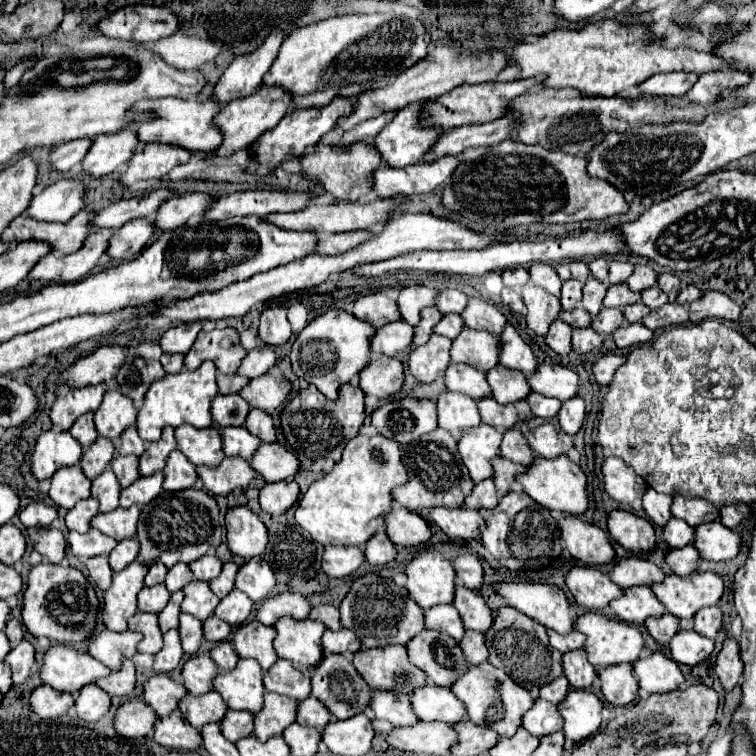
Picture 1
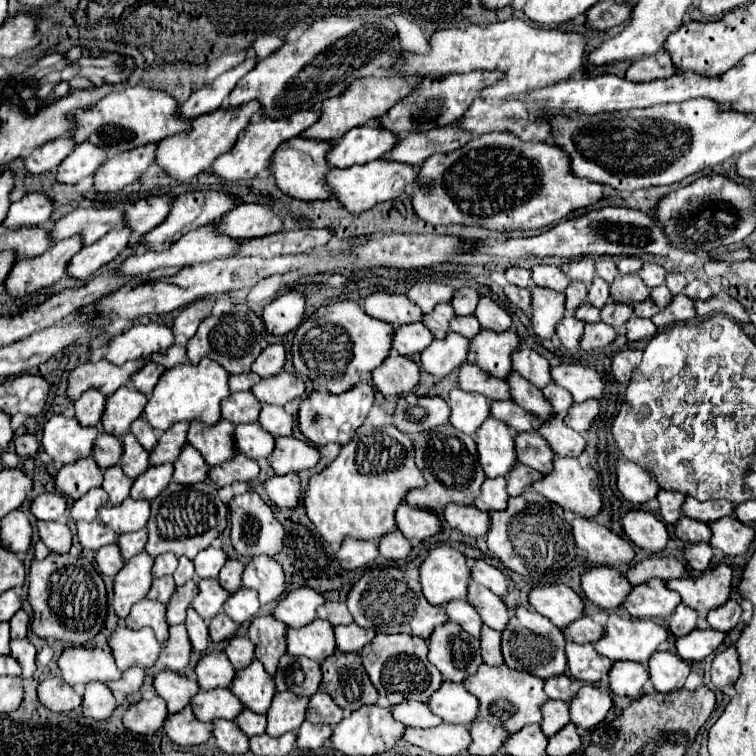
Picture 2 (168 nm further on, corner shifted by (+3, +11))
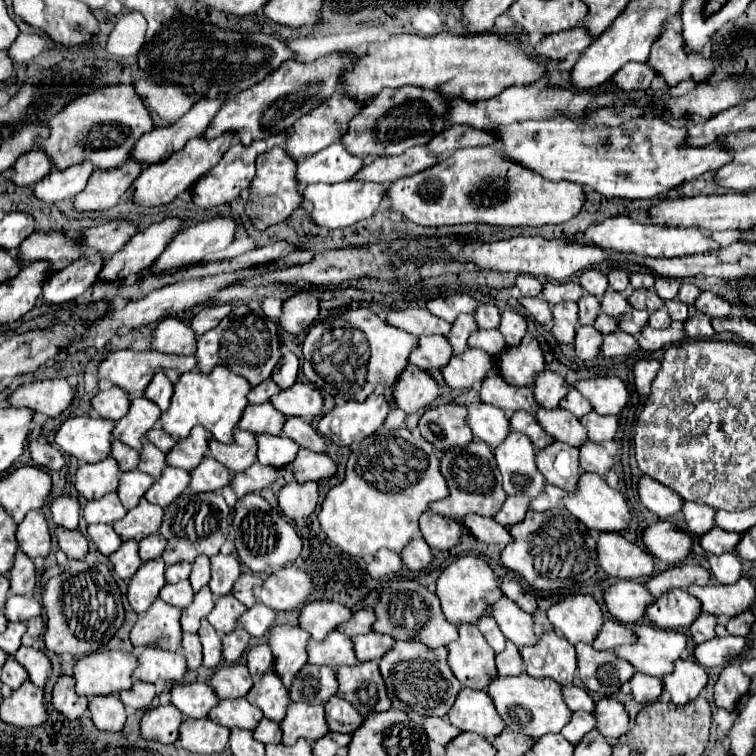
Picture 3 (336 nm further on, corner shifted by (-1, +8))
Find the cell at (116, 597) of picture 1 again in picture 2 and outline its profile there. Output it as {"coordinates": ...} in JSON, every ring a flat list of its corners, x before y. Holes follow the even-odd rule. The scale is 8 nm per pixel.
{"coordinates":[[141,552,125,562,125,566,117,572,113,584,113,610,119,618,127,618,129,610,135,602,143,600,151,588,151,566,153,556]]}

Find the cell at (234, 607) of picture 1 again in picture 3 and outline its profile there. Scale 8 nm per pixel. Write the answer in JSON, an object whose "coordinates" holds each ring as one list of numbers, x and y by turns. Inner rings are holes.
{"coordinates":[[257,603,255,607,247,609,245,615,241,615,241,627,253,635,253,637,263,637,273,625,275,625,277,613,263,603]]}

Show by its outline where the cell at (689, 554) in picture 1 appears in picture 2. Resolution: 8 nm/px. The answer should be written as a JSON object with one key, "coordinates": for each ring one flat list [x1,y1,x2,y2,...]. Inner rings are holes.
{"coordinates":[[699,542,699,544,691,544,689,548,683,550,683,558,687,562,687,566,695,572,703,572,709,568,709,562,713,558,713,550,707,542]]}

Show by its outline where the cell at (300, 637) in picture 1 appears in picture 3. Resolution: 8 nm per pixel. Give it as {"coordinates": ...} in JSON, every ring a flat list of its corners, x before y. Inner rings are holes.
{"coordinates":[[333,631,329,637,321,643,309,641,309,663,313,665,329,665,329,667,339,667,339,665,355,665,355,649,353,641,339,633]]}

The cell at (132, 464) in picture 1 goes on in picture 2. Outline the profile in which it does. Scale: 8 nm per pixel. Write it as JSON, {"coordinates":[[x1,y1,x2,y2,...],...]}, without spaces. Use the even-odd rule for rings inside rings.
{"coordinates":[[127,432,123,438,123,454,121,454,121,468,125,472,125,476,129,478,137,478,139,474,143,474,149,468,149,454,141,448,141,444]]}

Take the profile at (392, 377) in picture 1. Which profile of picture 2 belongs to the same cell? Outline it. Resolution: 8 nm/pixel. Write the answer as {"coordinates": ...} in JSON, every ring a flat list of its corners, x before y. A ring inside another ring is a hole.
{"coordinates":[[389,354,373,372,373,384,383,396,401,396,415,390,419,382,419,368,413,360,401,354]]}

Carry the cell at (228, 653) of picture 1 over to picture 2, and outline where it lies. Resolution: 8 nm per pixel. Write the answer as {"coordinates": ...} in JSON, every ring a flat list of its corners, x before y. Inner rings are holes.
{"coordinates":[[235,636,229,640,225,654,231,660,231,664,239,670,239,668,245,668,245,664,249,664,249,660,255,658,253,650,255,650,255,646,245,636]]}

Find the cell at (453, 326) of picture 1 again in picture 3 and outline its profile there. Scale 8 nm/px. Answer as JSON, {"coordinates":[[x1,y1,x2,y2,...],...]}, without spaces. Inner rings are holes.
{"coordinates":[[479,329,477,335,469,337,469,347,477,347,477,349,481,349,493,357,499,357,507,349,507,343,497,329,493,329,493,331]]}

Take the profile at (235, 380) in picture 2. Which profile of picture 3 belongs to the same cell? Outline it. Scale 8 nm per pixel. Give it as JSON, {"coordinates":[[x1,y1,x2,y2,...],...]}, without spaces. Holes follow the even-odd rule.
{"coordinates":[[267,379,265,383,253,387,253,391,249,393,249,403,267,403,277,393,281,393,281,387,277,387,273,379]]}

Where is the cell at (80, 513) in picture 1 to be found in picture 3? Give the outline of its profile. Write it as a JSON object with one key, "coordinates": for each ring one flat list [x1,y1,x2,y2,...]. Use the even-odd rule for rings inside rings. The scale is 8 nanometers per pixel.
{"coordinates":[[107,493,97,501,89,501,83,509,83,517,87,523,115,523,125,513,127,511,121,505,117,493]]}

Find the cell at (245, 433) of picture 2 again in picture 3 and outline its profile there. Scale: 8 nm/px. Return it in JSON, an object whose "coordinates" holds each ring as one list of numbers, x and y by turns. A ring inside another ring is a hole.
{"coordinates":[[259,435,257,447,259,447,259,463,275,467,275,469,281,469,281,467,293,463,301,449,293,439,289,439,285,435,277,435,277,437]]}

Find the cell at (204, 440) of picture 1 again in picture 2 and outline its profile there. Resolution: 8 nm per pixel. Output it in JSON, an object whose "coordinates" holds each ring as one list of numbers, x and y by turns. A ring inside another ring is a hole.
{"coordinates":[[199,420,189,422,187,442,205,456,205,462,209,466,223,464,225,460,231,460,237,454,237,448,233,444,233,424,227,420,219,420,215,426,205,426]]}

